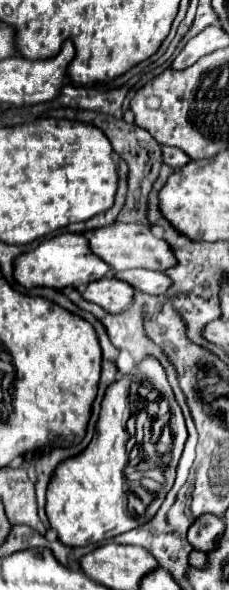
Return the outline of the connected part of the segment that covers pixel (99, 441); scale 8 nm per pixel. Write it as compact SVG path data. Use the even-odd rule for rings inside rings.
M155 358L143 360L141 364L135 366L133 374L127 374L121 380L113 382L101 404L101 414L99 414L93 442L77 458L69 458L61 462L49 482L45 510L47 510L51 528L57 530L59 542L63 542L65 546L77 548L77 546L115 538L117 534L135 530L137 526L143 526L145 522L149 522L157 514L159 506L163 504L167 492L175 482L175 470L177 470L177 462L181 458L185 440L187 440L187 428L185 428L183 414L165 378L165 370ZM135 374L137 374L137 382L151 382L151 386L159 392L159 396L169 404L169 412L171 412L169 428L175 438L169 454L163 456L165 460L163 470L139 470L139 472L127 470L129 466L129 452L127 452L129 394L131 394L131 384Z

